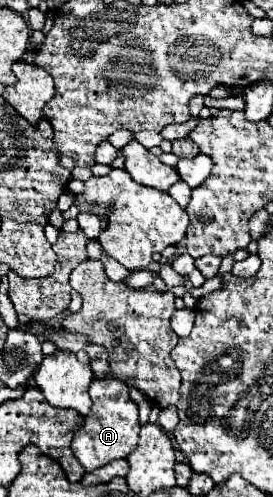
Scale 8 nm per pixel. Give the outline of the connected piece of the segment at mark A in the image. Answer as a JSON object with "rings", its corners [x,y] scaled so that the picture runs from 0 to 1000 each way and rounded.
{"rings":[[[425,761],[337,765],[330,773],[337,829],[315,837],[300,861],[264,881],[264,909],[315,950],[337,950],[410,926],[462,922],[505,897],[505,817],[469,797],[469,777]]]}

